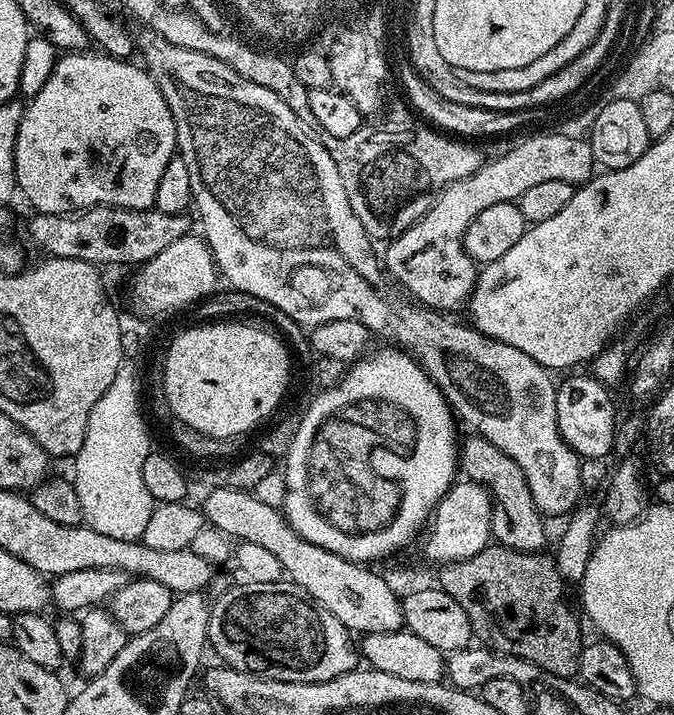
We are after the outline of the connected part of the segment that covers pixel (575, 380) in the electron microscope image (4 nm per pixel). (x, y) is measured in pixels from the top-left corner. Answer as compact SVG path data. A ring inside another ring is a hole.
M591 374L568 376L564 381L559 381L556 389L558 430L564 441L576 451L576 455L585 461L600 460L612 452L618 415L616 416L616 404L608 392L611 392L609 385Z

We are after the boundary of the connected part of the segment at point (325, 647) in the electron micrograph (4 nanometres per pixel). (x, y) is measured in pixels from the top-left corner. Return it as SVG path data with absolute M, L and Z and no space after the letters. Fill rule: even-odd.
M281 578L274 582L241 583L241 588L228 588L211 605L208 614L208 644L221 656L227 667L249 672L267 680L317 684L357 671L358 648L353 633L338 622L330 610L314 602L297 584Z

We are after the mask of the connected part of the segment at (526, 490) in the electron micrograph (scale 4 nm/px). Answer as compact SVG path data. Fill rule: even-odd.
M478 434L469 435L469 440L462 444L458 456L458 468L467 479L492 493L492 540L499 547L513 548L519 552L545 551L544 543L548 536L544 533L545 517L534 506L534 498L530 496L530 486L526 484L526 474L522 474L522 466L510 458L494 442L486 442Z

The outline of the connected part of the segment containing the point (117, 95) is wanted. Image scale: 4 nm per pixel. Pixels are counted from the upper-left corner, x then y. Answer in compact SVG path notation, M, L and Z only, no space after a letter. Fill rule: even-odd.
M85 50L82 52L70 52L61 55L60 61L53 63L53 73L47 79L42 90L36 96L31 97L24 104L24 113L18 126L16 135L16 149L14 150L14 166L16 167L16 187L19 195L25 196L36 212L49 212L50 214L62 214L63 212L77 213L86 208L107 206L110 208L135 208L148 210L155 205L155 194L162 174L166 171L167 163L177 155L176 151L176 123L174 114L170 114L170 106L166 106L166 98L162 90L154 82L154 78L139 63L128 64L127 59L117 58L99 51Z

